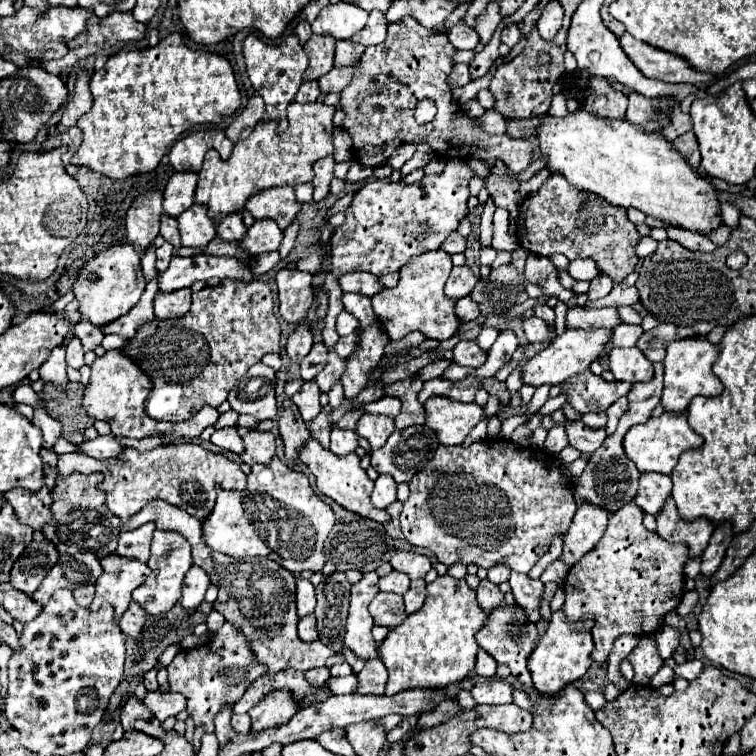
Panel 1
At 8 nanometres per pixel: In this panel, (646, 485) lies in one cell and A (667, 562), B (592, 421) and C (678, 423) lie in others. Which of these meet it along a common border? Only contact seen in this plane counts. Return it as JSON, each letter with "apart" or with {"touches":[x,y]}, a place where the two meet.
{"A":{"touches":[639,507]},"B":"apart","C":{"touches":[655,472]}}

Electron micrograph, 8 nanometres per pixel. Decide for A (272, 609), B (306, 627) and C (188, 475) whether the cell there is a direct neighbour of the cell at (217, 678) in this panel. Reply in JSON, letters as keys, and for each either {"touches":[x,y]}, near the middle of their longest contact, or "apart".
{"A":{"touches":[248,645]},"B":"apart","C":"apart"}

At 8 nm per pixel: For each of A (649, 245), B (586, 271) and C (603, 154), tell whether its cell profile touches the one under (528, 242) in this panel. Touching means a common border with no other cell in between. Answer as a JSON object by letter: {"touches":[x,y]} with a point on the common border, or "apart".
{"A":{"touches":[636,249]},"B":{"touches":[588,258]},"C":{"touches":[589,192]}}

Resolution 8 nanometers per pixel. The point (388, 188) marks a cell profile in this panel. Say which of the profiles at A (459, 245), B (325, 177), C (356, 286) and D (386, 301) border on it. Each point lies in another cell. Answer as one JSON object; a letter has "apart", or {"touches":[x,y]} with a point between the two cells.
{"A":{"touches":[446,237]},"B":"apart","C":{"touches":[358,271]},"D":{"touches":[418,255]}}

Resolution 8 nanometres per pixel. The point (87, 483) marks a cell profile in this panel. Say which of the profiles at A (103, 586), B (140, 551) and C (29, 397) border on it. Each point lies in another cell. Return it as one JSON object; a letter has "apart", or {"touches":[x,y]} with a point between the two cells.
{"A":{"touches":[107,556]},"B":{"touches":[117,542]},"C":"apart"}

